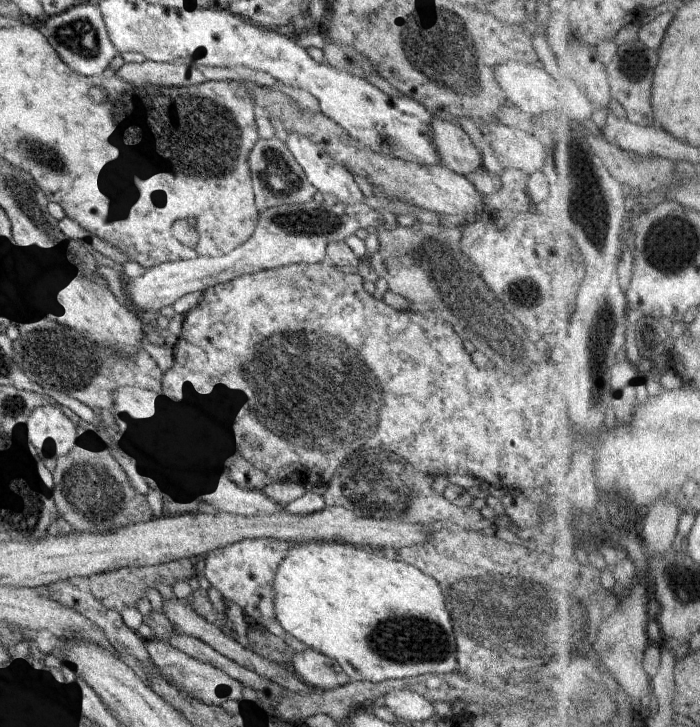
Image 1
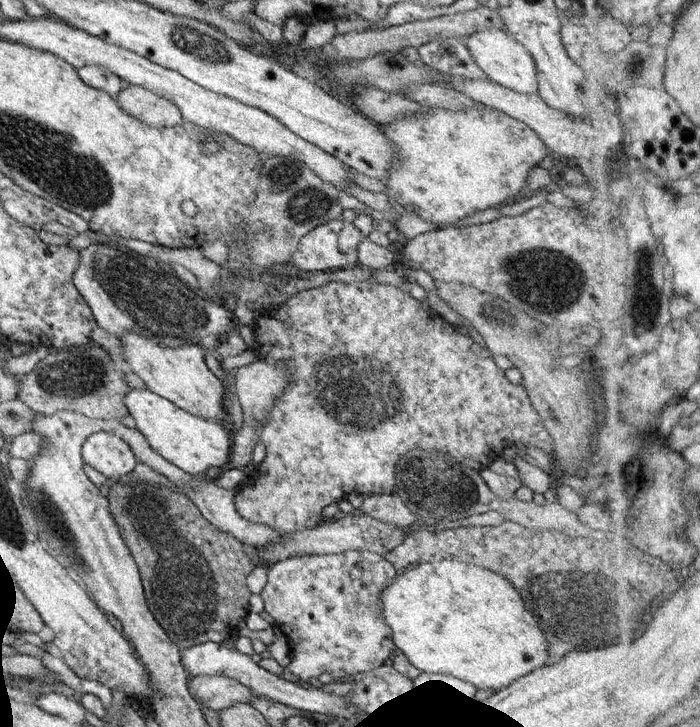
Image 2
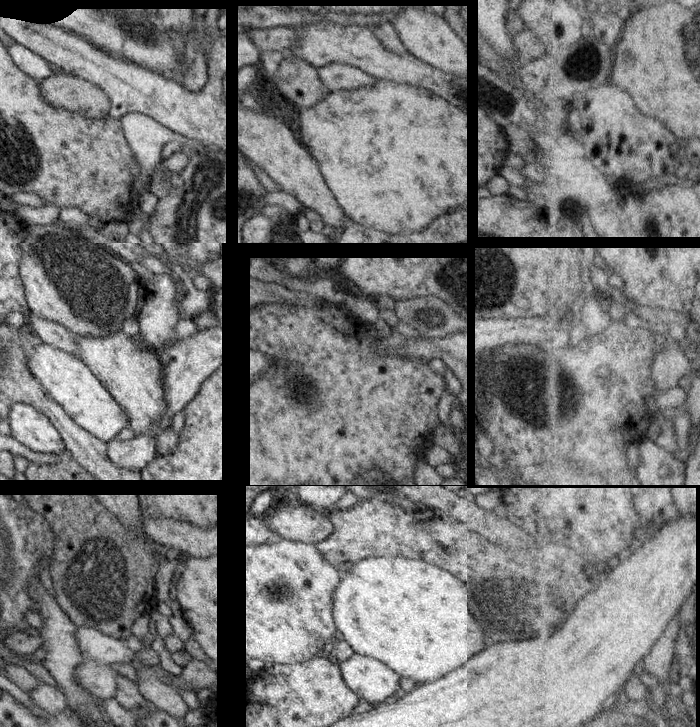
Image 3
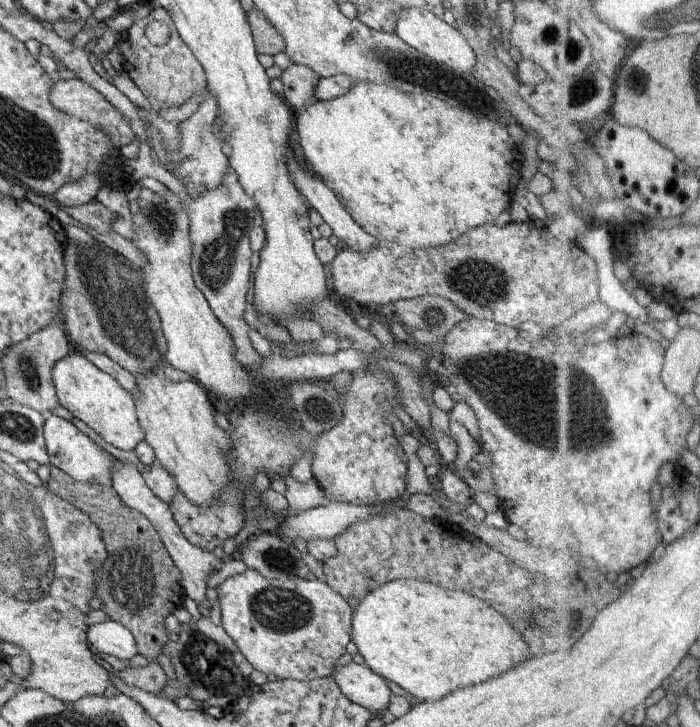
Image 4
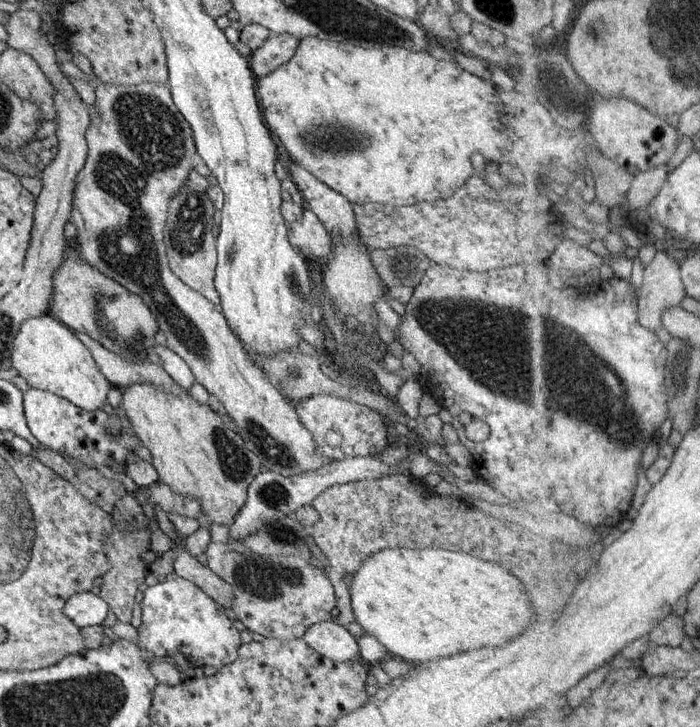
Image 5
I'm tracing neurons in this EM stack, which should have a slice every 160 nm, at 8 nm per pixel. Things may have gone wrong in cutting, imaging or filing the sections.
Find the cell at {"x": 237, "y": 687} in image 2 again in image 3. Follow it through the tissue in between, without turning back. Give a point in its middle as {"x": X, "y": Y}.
{"x": 101, "y": 680}

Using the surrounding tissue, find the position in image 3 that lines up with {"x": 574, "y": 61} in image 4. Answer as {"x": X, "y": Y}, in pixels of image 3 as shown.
{"x": 563, "y": 39}

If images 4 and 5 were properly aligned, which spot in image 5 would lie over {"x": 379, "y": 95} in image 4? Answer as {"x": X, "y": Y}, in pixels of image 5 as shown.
{"x": 341, "y": 54}

